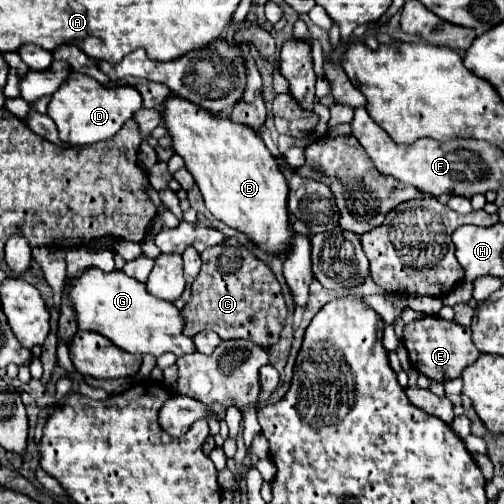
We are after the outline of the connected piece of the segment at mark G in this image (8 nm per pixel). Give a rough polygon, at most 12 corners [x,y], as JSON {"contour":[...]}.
{"contour":[[90,268],[70,300],[80,330],[124,352],[196,350],[182,312],[122,270]]}

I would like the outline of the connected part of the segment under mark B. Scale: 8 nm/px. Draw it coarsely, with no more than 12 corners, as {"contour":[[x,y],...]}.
{"contour":[[178,96],[162,116],[212,216],[264,252],[294,236],[262,138]]}

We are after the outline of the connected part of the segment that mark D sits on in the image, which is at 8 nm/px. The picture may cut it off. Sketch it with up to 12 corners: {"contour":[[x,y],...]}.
{"contour":[[72,72],[48,116],[62,142],[112,138],[140,108],[132,86]]}

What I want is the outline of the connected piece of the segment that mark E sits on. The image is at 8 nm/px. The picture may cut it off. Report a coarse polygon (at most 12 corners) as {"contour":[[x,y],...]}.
{"contour":[[428,316],[404,328],[412,368],[460,378],[478,360],[470,328]]}

